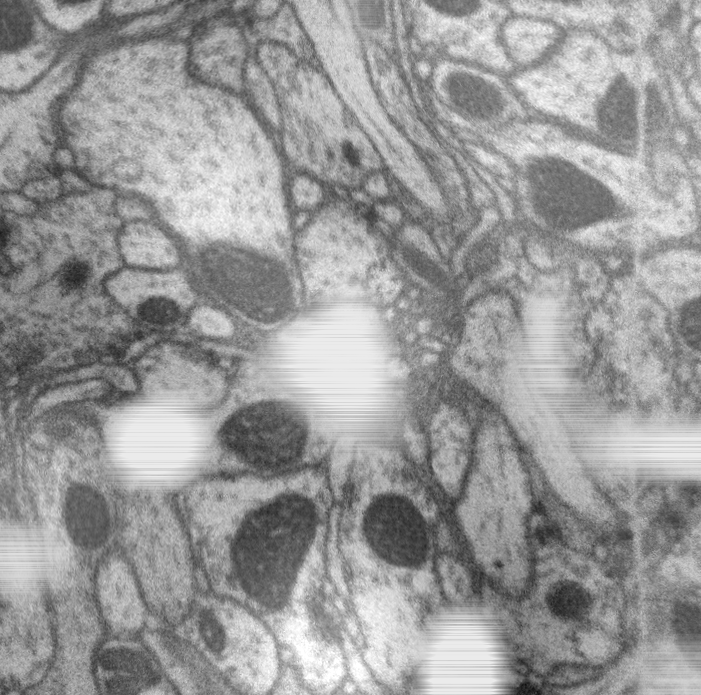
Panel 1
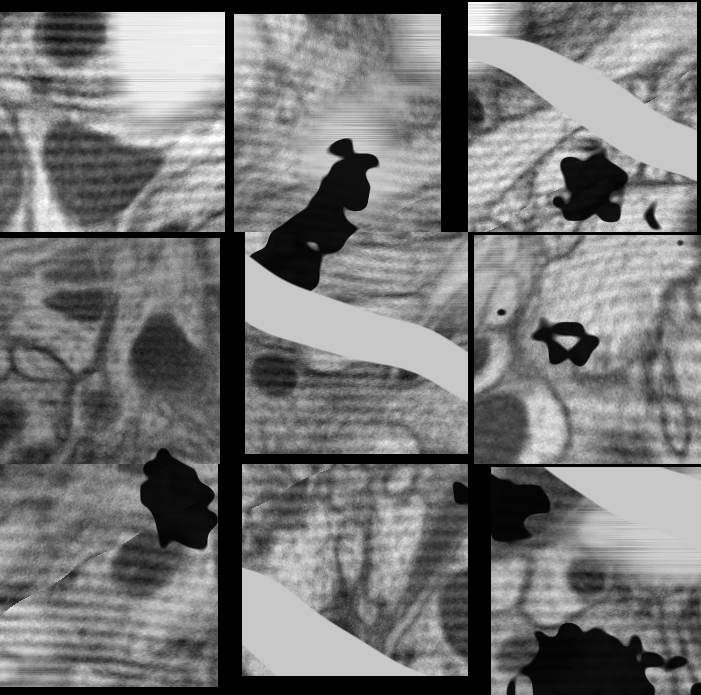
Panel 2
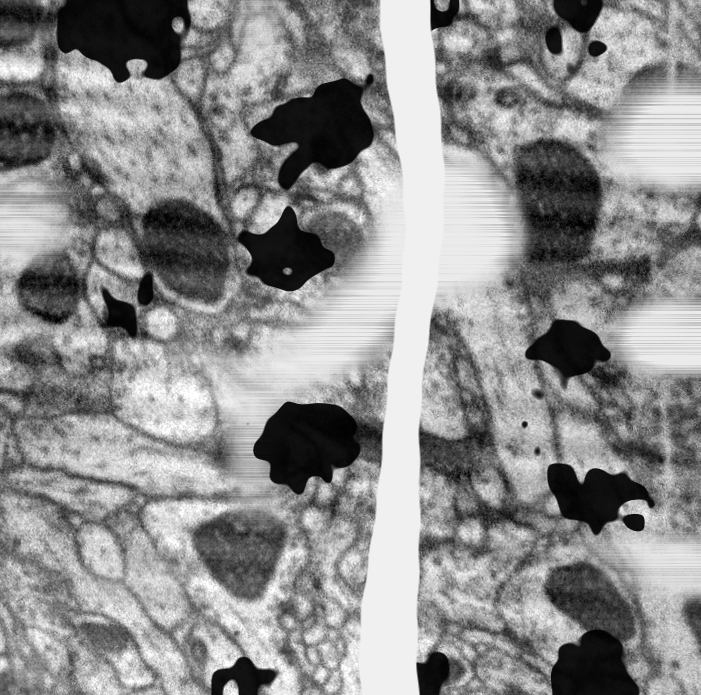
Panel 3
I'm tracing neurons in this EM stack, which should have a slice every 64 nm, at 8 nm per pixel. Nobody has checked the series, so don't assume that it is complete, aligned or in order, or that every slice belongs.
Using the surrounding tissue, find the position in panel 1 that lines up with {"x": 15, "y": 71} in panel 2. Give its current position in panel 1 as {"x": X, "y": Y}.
{"x": 356, "y": 469}

